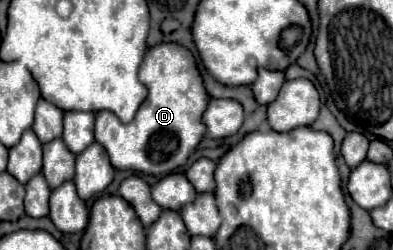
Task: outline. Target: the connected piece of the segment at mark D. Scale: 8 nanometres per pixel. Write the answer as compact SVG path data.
M159 44L147 50L139 80L143 80L149 94L139 106L133 122L123 124L107 110L97 112L95 140L107 150L113 168L133 170L147 176L167 176L181 168L201 142L205 134L201 116L203 108L207 108L209 96L201 74L195 68L195 58L187 48L177 44Z

